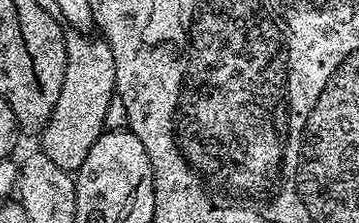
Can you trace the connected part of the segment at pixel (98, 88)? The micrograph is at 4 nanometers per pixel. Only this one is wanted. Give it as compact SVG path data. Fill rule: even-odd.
M72 28L66 29L64 87L60 87L56 111L52 111L52 119L48 119L40 135L40 152L48 155L56 167L71 175L77 174L88 151L92 151L92 143L96 143L106 129L108 103L112 103L116 95L116 63L112 51L106 41L92 36Z

